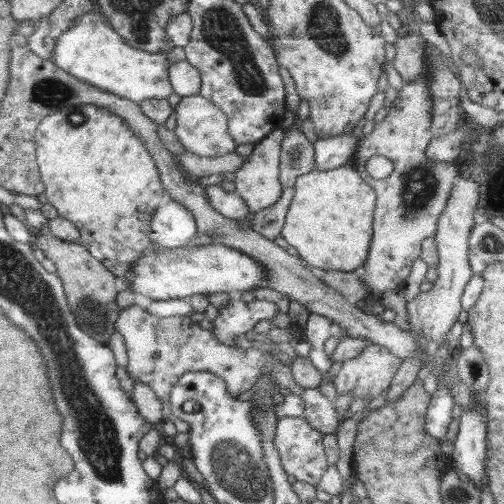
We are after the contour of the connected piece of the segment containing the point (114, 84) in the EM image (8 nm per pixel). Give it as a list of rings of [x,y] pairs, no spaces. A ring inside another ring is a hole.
[[[84,13],[55,38],[53,61],[64,71],[82,82],[141,103],[145,100],[167,99],[173,93],[169,81],[169,66],[182,61],[183,47],[175,46],[168,52],[152,53],[138,50],[126,43],[111,27],[107,16],[101,13]]]

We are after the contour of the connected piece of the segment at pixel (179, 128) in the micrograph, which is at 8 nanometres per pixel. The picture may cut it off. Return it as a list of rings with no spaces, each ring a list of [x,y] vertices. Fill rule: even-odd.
[[[198,94],[182,97],[175,111],[176,127],[173,133],[186,151],[208,158],[235,152],[237,145],[228,130],[228,117],[221,108],[218,108],[218,105]]]

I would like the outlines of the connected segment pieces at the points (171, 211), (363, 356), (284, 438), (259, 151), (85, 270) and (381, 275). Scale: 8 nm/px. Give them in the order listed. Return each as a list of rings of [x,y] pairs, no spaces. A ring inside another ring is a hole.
[[[168,199],[155,210],[149,227],[151,242],[158,243],[163,248],[186,247],[198,231],[188,208]]]
[[[370,343],[356,358],[344,361],[331,381],[339,395],[351,392],[355,399],[375,399],[390,386],[401,361],[382,346]]]
[[[286,416],[278,419],[273,441],[280,455],[282,468],[288,476],[294,476],[300,482],[317,486],[330,465],[323,447],[323,436],[322,432],[314,430],[303,417]]]
[[[281,128],[274,129],[261,141],[255,143],[252,153],[235,172],[233,180],[236,187],[235,193],[246,203],[252,213],[276,204],[281,197],[282,187],[279,179],[279,162],[284,133],[285,131]]]
[[[47,230],[35,233],[32,246],[39,248],[46,258],[56,266],[70,310],[77,326],[94,340],[108,344],[112,338],[114,324],[118,318],[119,307],[116,303],[116,275],[110,273],[98,260],[90,255],[81,244],[66,242]]]
[[[426,44],[424,48],[425,52],[424,56],[422,56],[423,71],[421,75],[414,82],[403,84],[386,117],[380,123],[375,123],[372,133],[368,135],[363,134],[359,138],[359,145],[353,159],[354,167],[362,177],[362,180],[365,180],[376,193],[375,213],[373,214],[372,223],[373,233],[368,250],[368,258],[366,258],[366,263],[363,266],[364,275],[360,276],[362,284],[368,290],[368,297],[376,300],[376,302],[380,302],[381,294],[386,292],[386,290],[389,292],[400,291],[406,286],[406,280],[408,275],[410,275],[413,262],[416,262],[418,257],[421,256],[421,242],[425,238],[436,235],[438,219],[446,208],[451,191],[460,177],[458,163],[429,162],[425,151],[433,138],[430,130],[433,102],[428,85],[431,83],[431,72],[433,71],[434,63],[430,59],[430,56],[432,56],[430,52],[432,46]],[[374,155],[385,156],[393,162],[394,170],[388,178],[376,180],[367,173],[366,161]]]

